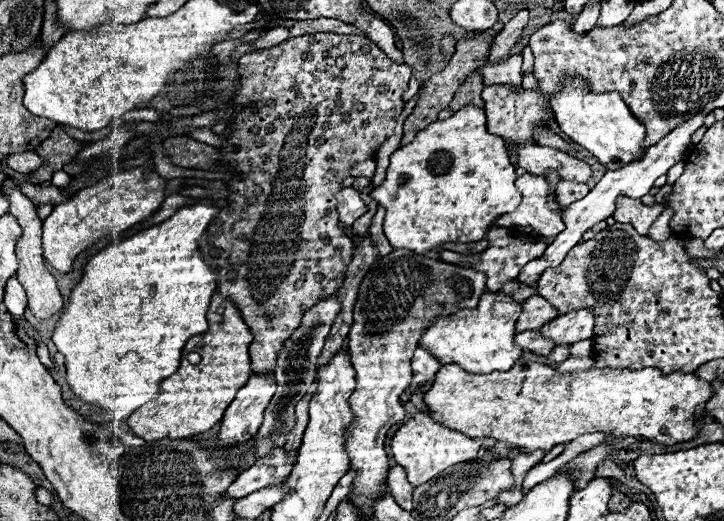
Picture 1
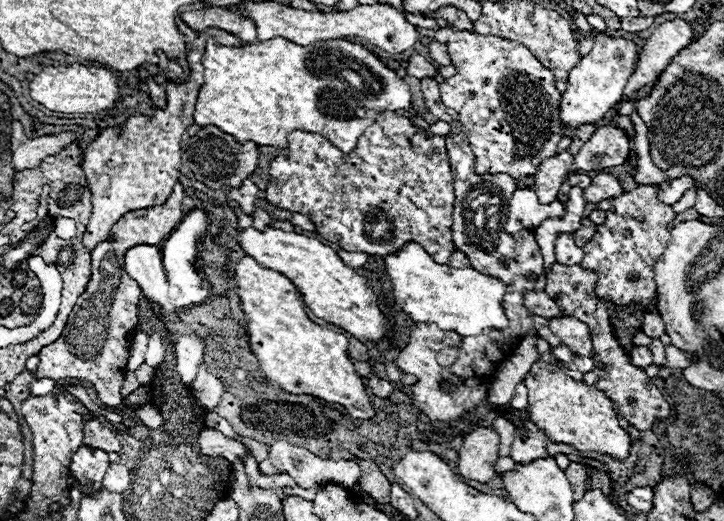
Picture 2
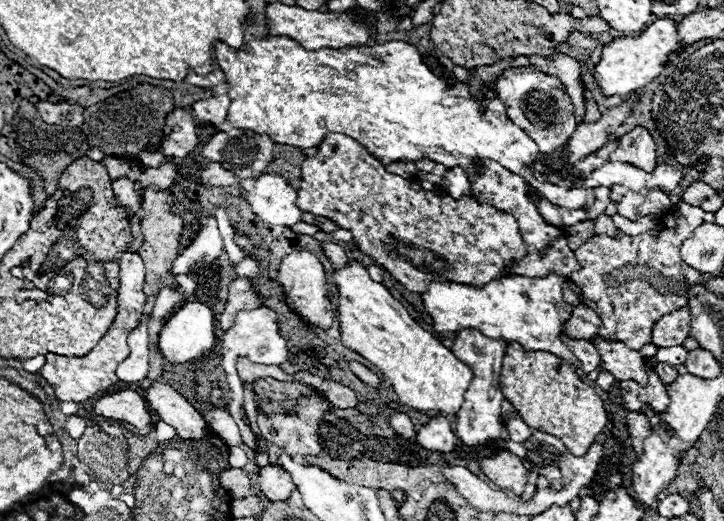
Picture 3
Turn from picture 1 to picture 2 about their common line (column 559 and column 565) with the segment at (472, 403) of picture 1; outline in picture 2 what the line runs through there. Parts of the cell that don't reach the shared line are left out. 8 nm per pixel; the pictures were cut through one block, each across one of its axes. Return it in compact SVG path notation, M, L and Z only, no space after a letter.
M534 362L524 378L528 388L528 414L530 420L546 432L554 444L568 444L576 450L594 450L610 454L614 458L626 458L630 454L630 436L618 426L612 402L596 386L576 382L558 364Z

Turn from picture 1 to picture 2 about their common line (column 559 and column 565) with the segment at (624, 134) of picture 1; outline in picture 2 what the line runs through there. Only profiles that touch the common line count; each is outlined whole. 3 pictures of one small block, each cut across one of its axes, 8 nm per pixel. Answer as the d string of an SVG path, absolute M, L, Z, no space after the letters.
M600 32L594 38L594 48L582 56L580 64L570 70L568 88L562 94L562 124L578 128L582 124L598 124L612 108L622 100L624 86L634 72L638 48L636 42L628 38L612 38Z

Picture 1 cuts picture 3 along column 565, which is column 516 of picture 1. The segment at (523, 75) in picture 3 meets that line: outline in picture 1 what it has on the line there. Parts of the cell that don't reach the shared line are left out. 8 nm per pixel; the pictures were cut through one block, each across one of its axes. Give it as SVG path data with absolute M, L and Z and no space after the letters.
M486 86L482 92L482 100L486 102L486 118L488 118L488 132L494 136L500 136L504 140L510 140L512 144L524 144L524 142L536 142L534 134L540 132L542 126L552 130L548 126L548 118L554 120L552 108L550 108L550 96L542 94L540 88L524 90L524 88L514 88L514 86Z

